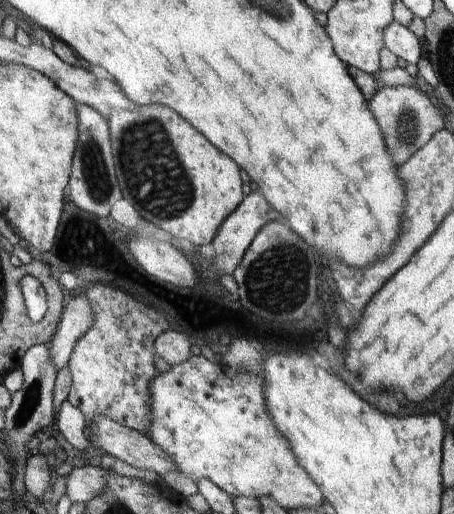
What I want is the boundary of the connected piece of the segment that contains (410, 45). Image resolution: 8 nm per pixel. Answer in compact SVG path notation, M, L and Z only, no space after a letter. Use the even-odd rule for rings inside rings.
M393 21L382 32L384 46L396 58L402 58L408 64L417 64L422 58L419 39L407 27Z

